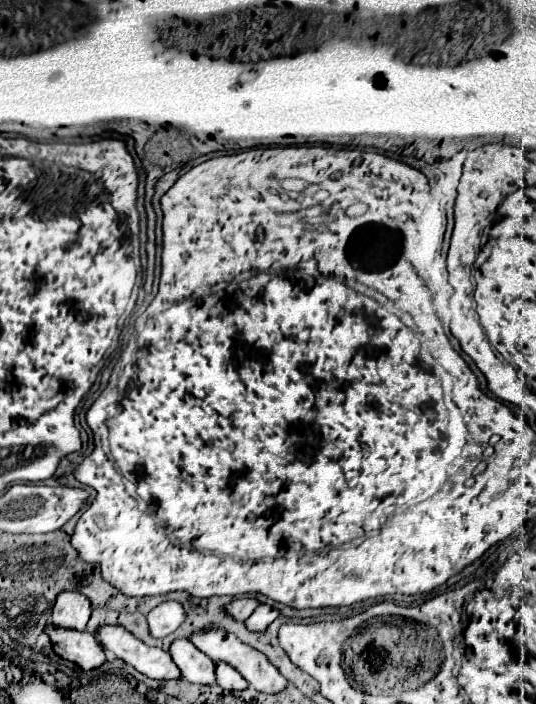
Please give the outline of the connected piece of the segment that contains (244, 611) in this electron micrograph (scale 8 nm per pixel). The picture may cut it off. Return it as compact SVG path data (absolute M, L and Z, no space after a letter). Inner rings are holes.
M237 598L227 606L227 612L235 618L235 620L247 620L255 608L259 606L257 598Z

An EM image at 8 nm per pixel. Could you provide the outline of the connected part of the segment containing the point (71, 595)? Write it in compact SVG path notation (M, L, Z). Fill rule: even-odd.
M61 592L53 606L53 624L59 628L85 630L91 616L89 598L81 592Z

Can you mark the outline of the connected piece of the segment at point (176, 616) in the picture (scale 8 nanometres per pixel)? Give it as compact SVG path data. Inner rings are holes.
M175 600L161 602L147 614L147 622L155 638L165 638L185 622L185 608Z

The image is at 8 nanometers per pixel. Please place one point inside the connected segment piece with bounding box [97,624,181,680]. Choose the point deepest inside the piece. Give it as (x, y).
(153, 662)

